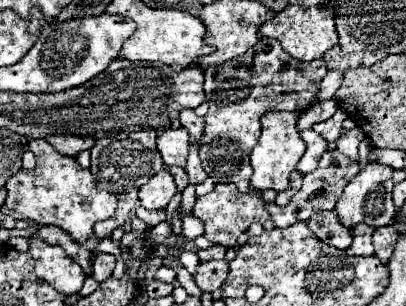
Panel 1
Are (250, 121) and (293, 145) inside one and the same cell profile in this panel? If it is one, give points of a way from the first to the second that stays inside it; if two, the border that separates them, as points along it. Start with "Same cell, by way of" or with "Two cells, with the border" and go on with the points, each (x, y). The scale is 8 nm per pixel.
Two cells, with the border (252, 191), (249, 188), (249, 182), (253, 173), (250, 153), (261, 135), (261, 118), (269, 112), (302, 111)

